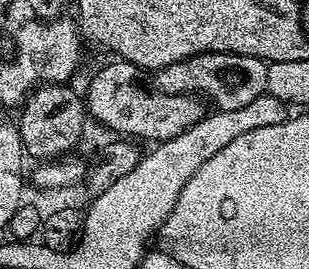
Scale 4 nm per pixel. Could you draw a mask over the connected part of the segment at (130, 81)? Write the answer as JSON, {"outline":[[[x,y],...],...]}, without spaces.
{"outline":[[[118,58],[112,61],[112,64],[96,70],[95,77],[88,82],[87,92],[85,91],[90,119],[115,132],[111,134],[134,138],[139,142],[162,142],[177,138],[177,134],[185,134],[189,126],[197,126],[197,122],[201,122],[201,118],[208,115],[209,108],[206,108],[208,105],[204,97],[198,94],[165,94],[165,90],[158,88],[152,77],[133,62]]]}

